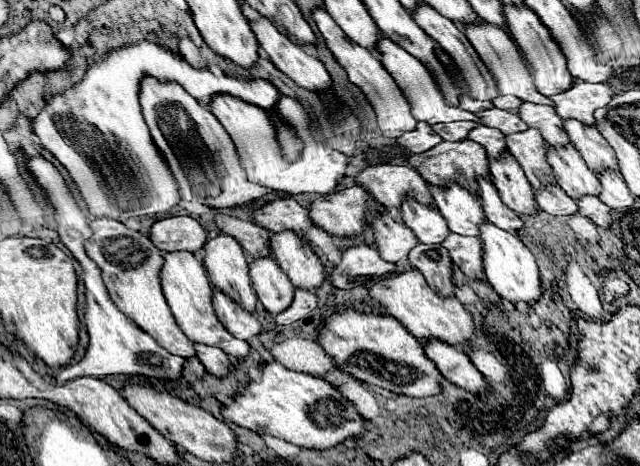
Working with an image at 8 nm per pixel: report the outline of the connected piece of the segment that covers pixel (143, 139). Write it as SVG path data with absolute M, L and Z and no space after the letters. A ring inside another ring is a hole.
M150 41L110 51L102 61L94 63L86 71L80 83L76 83L72 89L66 89L64 93L54 95L32 119L32 129L42 147L48 149L68 169L92 213L104 213L108 201L112 209L110 197L114 193L106 189L104 173L114 171L114 167L112 163L106 163L106 157L122 159L134 177L134 187L140 193L136 205L128 205L126 197L114 199L114 211L118 211L122 219L166 213L180 199L178 183L164 157L158 153L140 111L138 89L144 75L152 75L160 81L176 81L202 103L208 103L216 93L228 93L270 111L280 97L280 91L264 79L240 81L232 75L214 75L210 69L196 69L184 59L176 57L172 51L166 51L164 47Z

